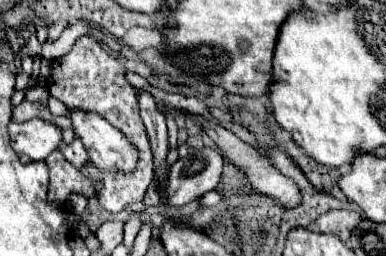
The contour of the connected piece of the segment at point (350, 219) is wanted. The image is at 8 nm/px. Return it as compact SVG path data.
M330 210L322 216L316 218L316 226L320 232L324 234L336 234L340 240L348 240L350 232L358 226L360 222L360 214L358 212L350 212L350 210Z

